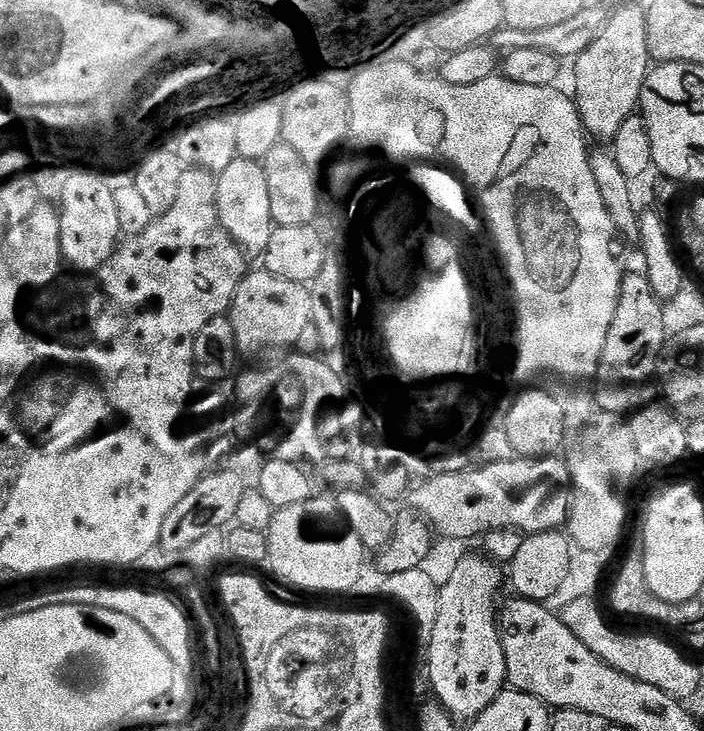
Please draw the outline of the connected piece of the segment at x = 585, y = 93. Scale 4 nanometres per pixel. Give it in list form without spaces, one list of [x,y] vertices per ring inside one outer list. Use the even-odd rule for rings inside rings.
[[[628,4],[625,8],[613,11],[608,21],[602,26],[600,33],[582,50],[580,56],[575,57],[576,64],[576,92],[574,99],[576,108],[580,112],[580,120],[584,124],[585,133],[589,137],[597,136],[604,142],[610,142],[614,134],[618,134],[622,122],[632,116],[640,106],[640,95],[645,78],[648,77],[650,57],[648,55],[648,43],[646,42],[646,18],[645,9],[636,4]]]

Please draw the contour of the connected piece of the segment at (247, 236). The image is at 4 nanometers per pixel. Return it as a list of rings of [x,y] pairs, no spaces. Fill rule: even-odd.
[[[237,158],[215,177],[216,214],[221,226],[235,244],[239,244],[245,253],[263,253],[266,242],[273,230],[270,214],[270,194],[266,191],[264,166],[258,160]]]

